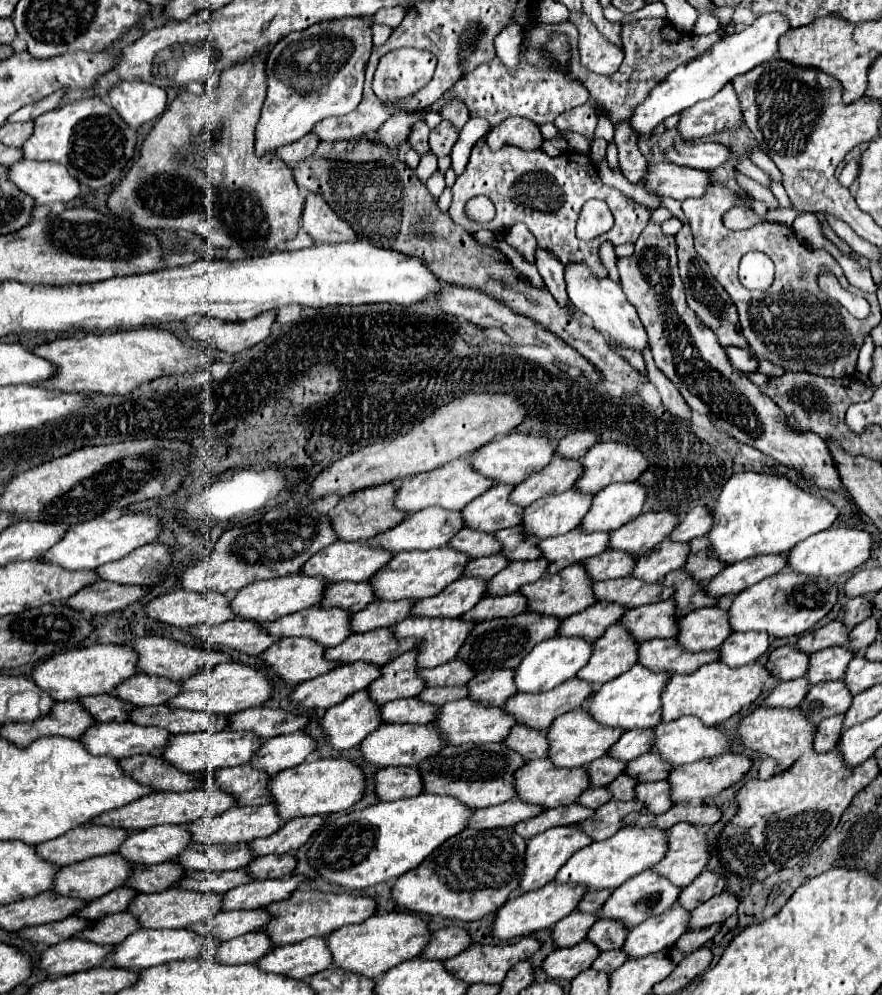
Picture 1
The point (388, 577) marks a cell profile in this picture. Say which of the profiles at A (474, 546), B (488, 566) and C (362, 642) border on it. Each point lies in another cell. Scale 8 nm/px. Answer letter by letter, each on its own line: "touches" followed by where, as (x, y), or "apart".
A: touches (458, 551)
B: touches (463, 567)
C: apart

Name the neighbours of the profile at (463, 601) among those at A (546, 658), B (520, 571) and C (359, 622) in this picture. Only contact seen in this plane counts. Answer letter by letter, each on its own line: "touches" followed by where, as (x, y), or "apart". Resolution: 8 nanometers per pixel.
A: apart
B: touches (485, 588)
C: touches (411, 608)

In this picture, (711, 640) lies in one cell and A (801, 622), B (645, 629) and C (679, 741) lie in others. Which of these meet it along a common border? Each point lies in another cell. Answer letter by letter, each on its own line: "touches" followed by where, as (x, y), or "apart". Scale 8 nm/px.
A: touches (728, 622)
B: touches (676, 627)
C: apart

